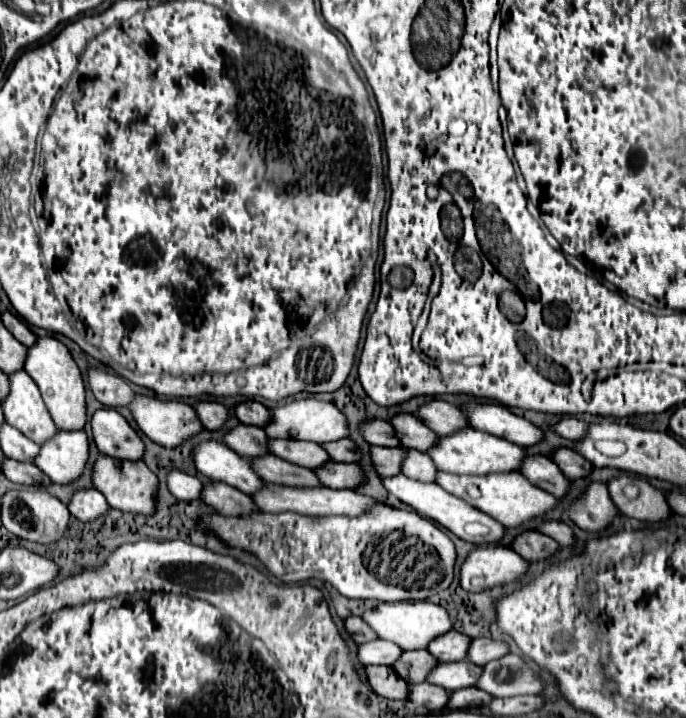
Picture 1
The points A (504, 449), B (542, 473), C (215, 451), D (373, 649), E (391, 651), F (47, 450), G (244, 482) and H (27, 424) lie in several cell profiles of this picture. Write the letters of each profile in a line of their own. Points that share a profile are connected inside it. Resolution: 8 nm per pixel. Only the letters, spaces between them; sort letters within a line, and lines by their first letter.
A
B
C G
D E
F
H

